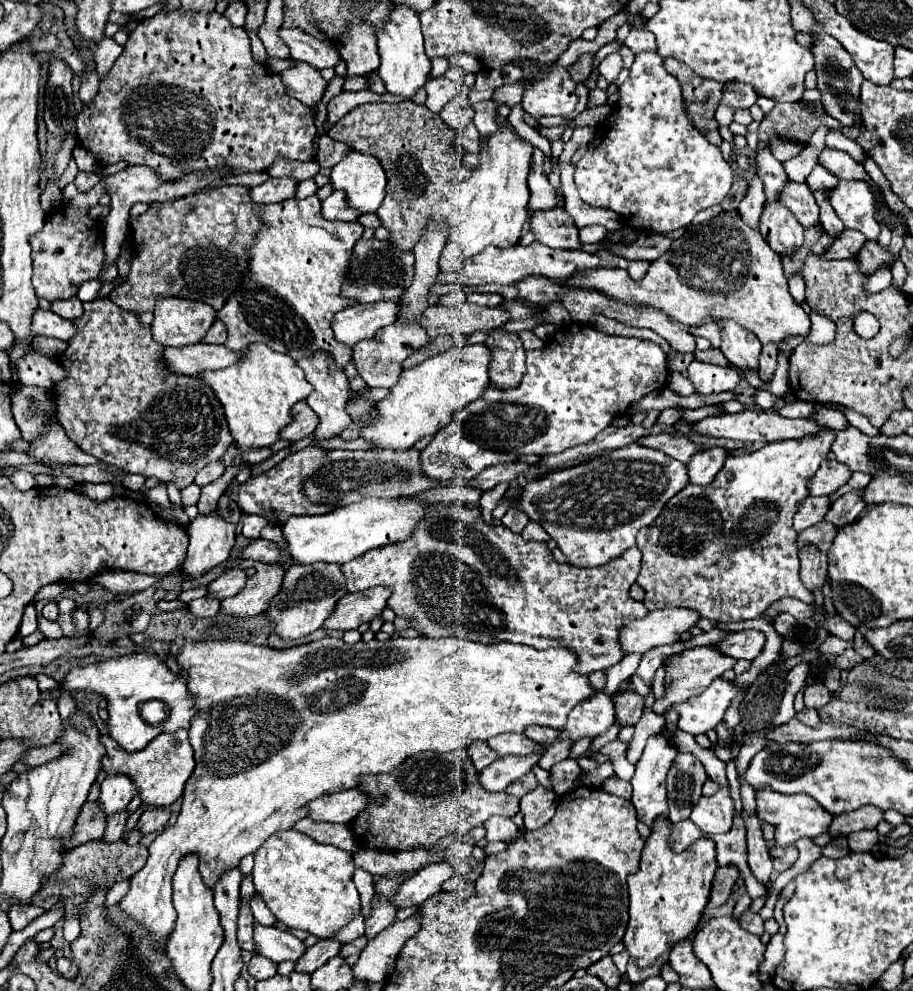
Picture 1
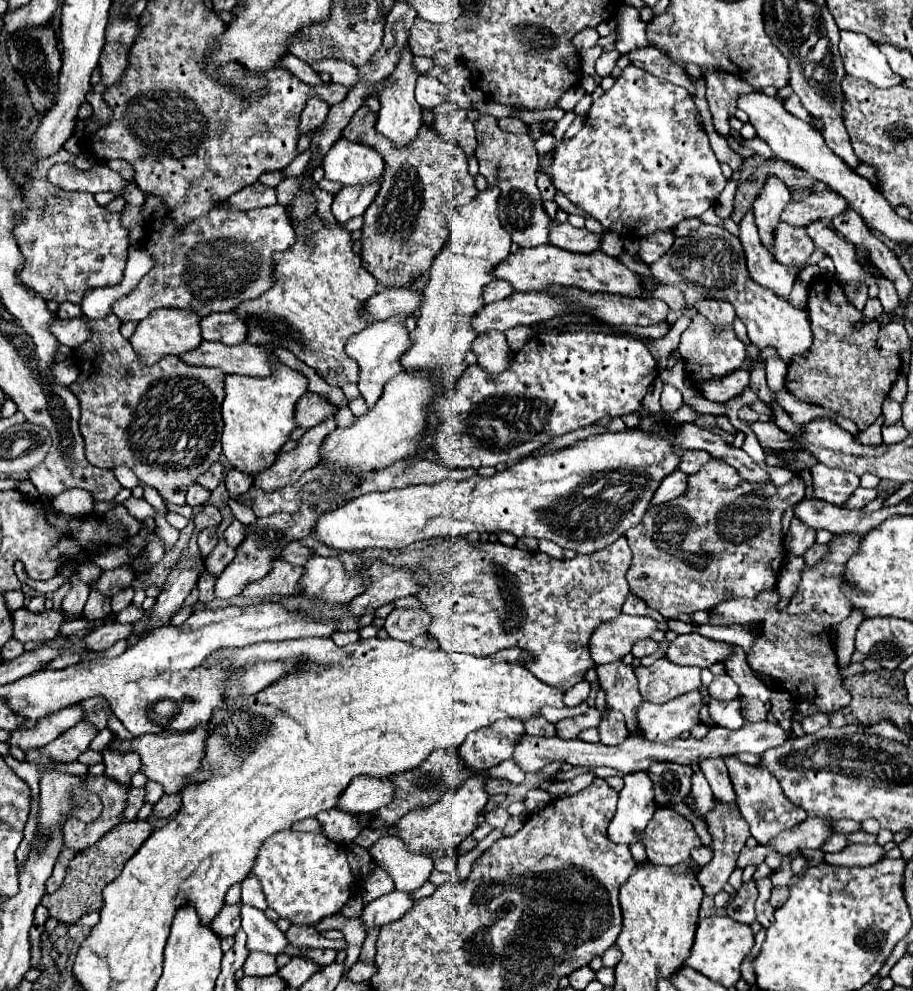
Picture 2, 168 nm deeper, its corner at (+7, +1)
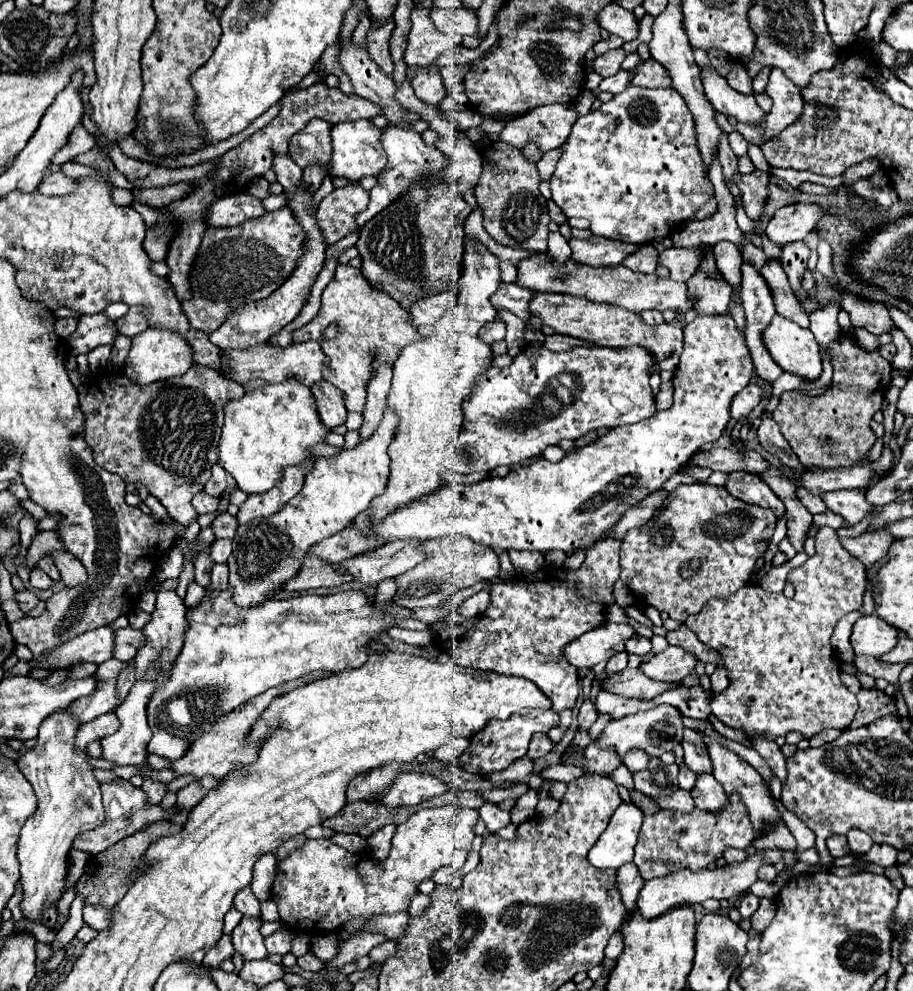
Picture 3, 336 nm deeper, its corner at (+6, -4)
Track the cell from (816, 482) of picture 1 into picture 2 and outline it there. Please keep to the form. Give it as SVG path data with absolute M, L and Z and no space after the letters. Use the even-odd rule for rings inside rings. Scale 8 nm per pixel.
M815 464L811 468L811 476L815 496L835 506L843 506L849 500L849 496L859 488L859 476L845 470L833 470L823 464Z

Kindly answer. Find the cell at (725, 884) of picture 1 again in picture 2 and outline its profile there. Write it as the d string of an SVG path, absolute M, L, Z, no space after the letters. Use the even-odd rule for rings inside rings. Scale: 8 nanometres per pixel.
M715 800L715 806L711 808L711 814L705 816L705 822L709 824L709 832L713 836L713 860L699 870L697 880L707 896L715 896L717 892L721 892L723 884L729 880L731 872L735 870L735 858L739 856L739 850L745 846L745 840L749 838L749 830L747 830L747 822L743 822L743 816L739 814L737 806L725 804L719 800Z

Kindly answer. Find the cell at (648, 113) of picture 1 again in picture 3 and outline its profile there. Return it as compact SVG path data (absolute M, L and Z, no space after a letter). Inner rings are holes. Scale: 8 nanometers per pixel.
M630 85L610 103L602 103L588 115L580 117L570 137L562 145L562 157L550 177L554 203L566 217L590 219L594 235L624 243L652 243L668 237L680 223L714 199L714 185L696 147L696 129L684 97L676 89L646 89Z

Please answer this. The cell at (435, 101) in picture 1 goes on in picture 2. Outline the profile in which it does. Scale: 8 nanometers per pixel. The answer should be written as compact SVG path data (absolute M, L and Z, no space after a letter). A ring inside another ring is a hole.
M419 76L417 78L417 88L415 88L415 98L423 108L435 108L447 100L447 86L431 76Z

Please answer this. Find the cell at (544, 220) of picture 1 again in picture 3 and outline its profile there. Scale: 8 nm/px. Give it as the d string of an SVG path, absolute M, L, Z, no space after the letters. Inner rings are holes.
M592 235L588 239L576 239L572 237L570 241L572 247L572 259L576 263L592 265L592 267L616 267L622 263L626 255L636 251L636 245L604 239L598 235Z

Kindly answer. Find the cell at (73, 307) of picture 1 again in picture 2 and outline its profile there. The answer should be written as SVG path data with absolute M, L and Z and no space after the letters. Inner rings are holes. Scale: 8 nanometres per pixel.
M65 302L65 304L61 304L59 306L59 310L57 310L57 316L59 318L79 318L81 316L81 308L79 306L75 306L75 304L69 304L69 302Z

